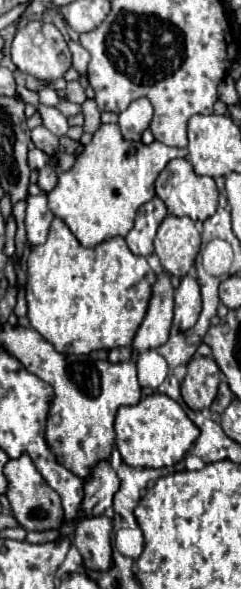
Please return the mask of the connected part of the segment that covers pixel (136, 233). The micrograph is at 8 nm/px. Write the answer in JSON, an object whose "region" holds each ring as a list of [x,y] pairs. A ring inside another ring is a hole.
{"region":[[[157,196],[139,208],[139,214],[135,216],[135,224],[125,236],[127,246],[133,254],[149,256],[153,252],[153,238],[165,216],[167,216],[167,208]]]}

